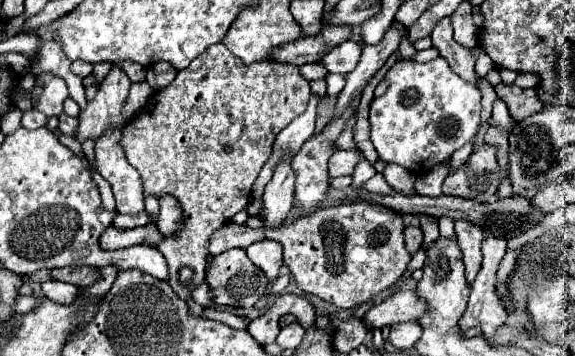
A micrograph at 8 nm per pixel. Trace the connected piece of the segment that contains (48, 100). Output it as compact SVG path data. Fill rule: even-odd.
M41 73L41 75L37 75L37 83L45 87L43 95L39 97L37 109L41 113L45 113L47 117L61 115L63 113L63 103L69 97L64 80L59 80L58 76L51 75L51 73Z

